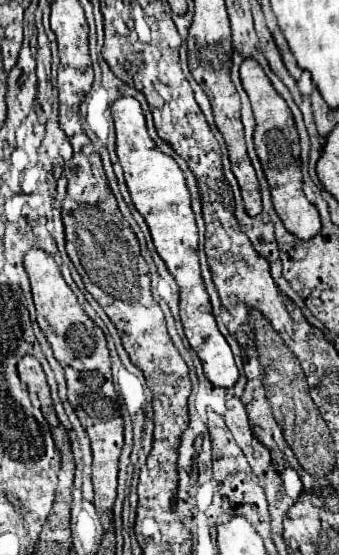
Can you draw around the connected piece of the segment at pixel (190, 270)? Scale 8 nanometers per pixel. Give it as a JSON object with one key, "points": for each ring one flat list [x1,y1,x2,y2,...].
{"points":[[123,96,115,100,111,106,111,114,115,120,115,134,117,134,117,158,125,172,125,182,131,200,139,210,139,214,143,214,151,230,155,250,163,258,167,270,171,272,171,276,179,286,179,296,181,296,179,316,183,322,185,336,191,348,197,352,207,380,213,386,231,388,235,386,239,372,233,362,231,348,215,324,215,318,211,314,211,302,201,280,199,258,197,258,197,226,195,226,195,216,191,210,189,190,183,172,179,170,177,162,171,156,159,152,155,142,149,138,141,106,135,98]]}

